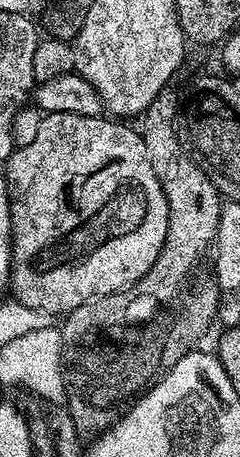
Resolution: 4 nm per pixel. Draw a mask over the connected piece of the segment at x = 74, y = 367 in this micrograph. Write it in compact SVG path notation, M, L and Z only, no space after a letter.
M166 90L153 99L151 106L147 106L139 120L143 146L147 146L151 170L155 170L155 178L159 178L159 186L167 198L169 211L167 238L163 242L163 250L159 250L155 266L151 266L151 270L147 270L143 278L139 278L121 292L94 296L74 312L68 313L64 317L65 325L61 324L59 328L67 411L73 418L78 437L81 438L96 438L107 431L116 420L120 420L126 409L145 395L162 376L166 376L171 366L175 366L179 358L186 356L196 345L193 343L217 320L217 309L222 303L223 293L217 286L211 253L217 242L223 197L211 182L211 178L207 178L205 171L193 163L185 151L178 125L175 123L178 116L179 96L176 96L173 90Z

